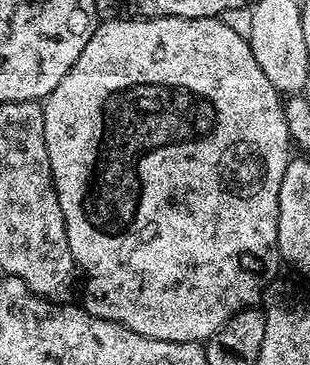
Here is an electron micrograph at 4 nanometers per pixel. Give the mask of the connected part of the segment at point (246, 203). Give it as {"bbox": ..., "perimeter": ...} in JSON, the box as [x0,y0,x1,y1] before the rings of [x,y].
{"bbox":[42,17,290,343],"perimeter":[[[146,17],[131,19],[132,21],[122,20],[100,21],[97,24],[95,31],[90,35],[90,43],[86,43],[86,47],[82,47],[82,55],[78,55],[74,67],[70,67],[70,71],[64,76],[62,83],[58,83],[58,87],[54,87],[54,91],[50,91],[50,95],[43,98],[42,101],[46,151],[50,155],[50,167],[52,168],[52,178],[56,184],[58,203],[62,207],[70,251],[86,278],[86,284],[82,289],[82,305],[90,315],[101,317],[107,321],[116,321],[119,325],[125,325],[130,331],[134,331],[138,335],[146,335],[150,339],[204,343],[209,337],[214,336],[238,310],[255,306],[263,298],[264,290],[277,280],[279,273],[276,272],[279,271],[280,265],[282,266],[280,248],[278,247],[278,191],[282,187],[282,175],[286,175],[286,167],[290,160],[290,154],[288,154],[290,138],[284,114],[284,101],[282,94],[270,83],[270,79],[266,79],[266,71],[262,71],[262,67],[258,67],[258,59],[254,59],[254,51],[248,45],[247,36],[235,34],[219,19],[214,17]]]}

